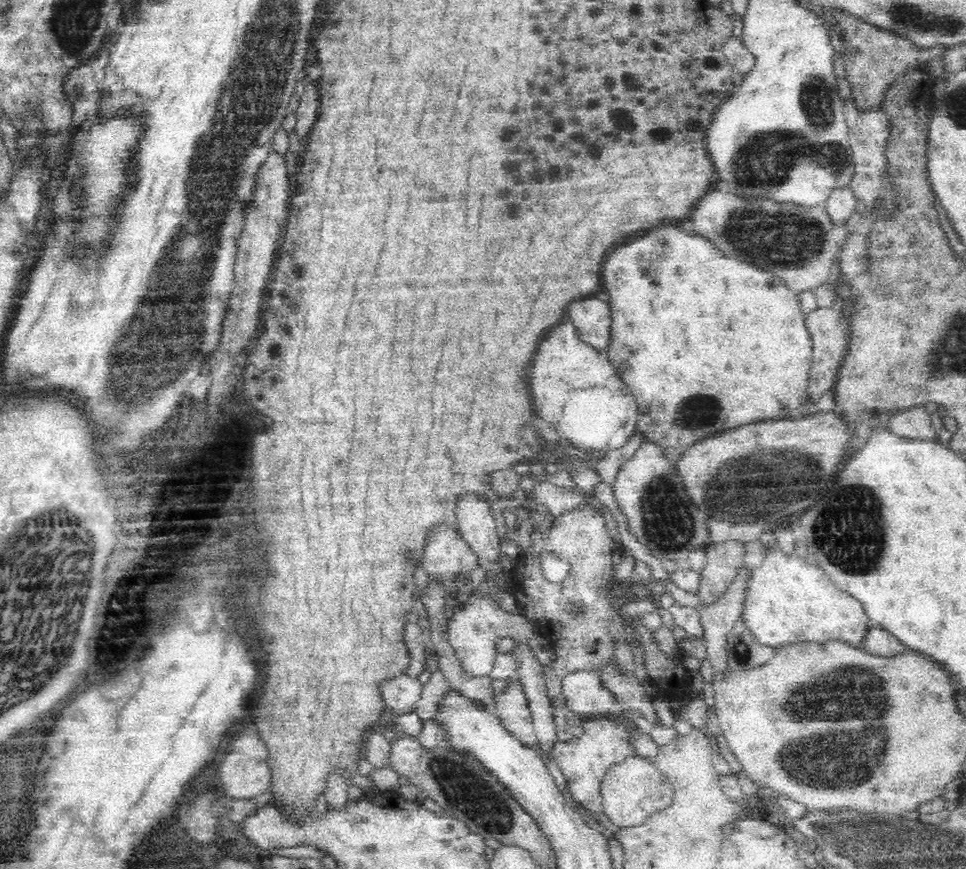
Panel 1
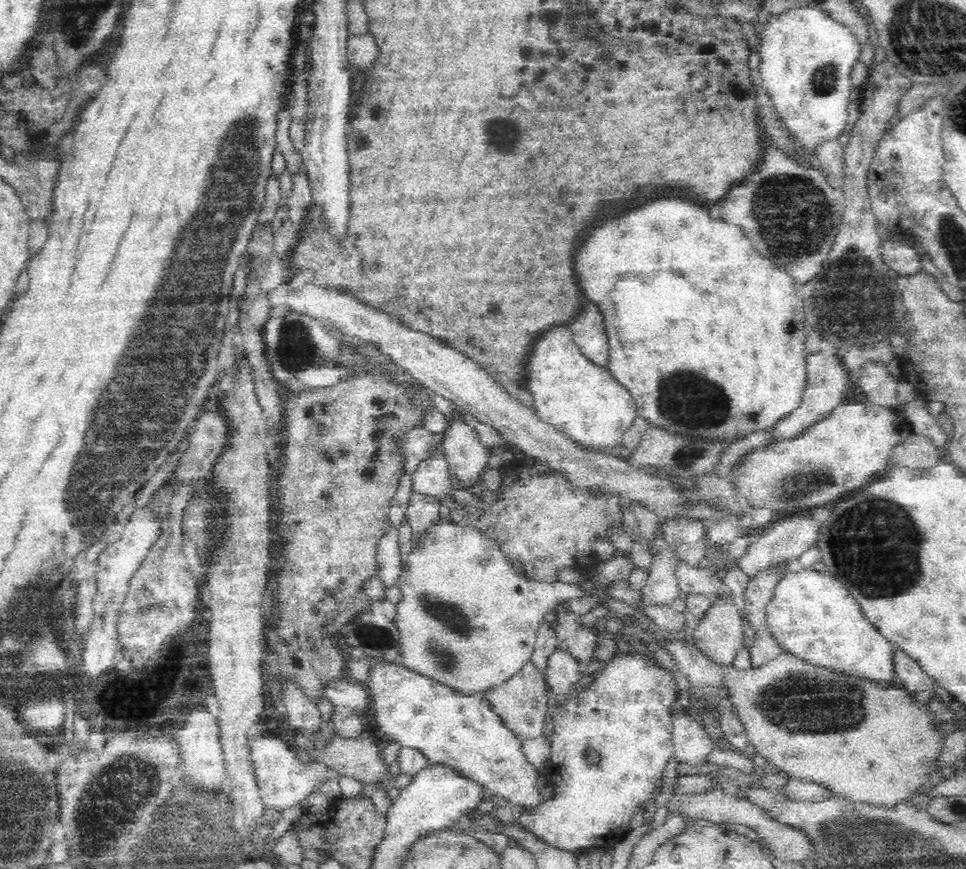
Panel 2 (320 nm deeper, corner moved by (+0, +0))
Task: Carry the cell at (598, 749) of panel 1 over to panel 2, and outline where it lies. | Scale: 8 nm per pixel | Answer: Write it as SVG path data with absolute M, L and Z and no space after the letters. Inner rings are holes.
M635 651L631 653L616 654L612 660L608 660L602 668L597 669L597 674L590 685L574 694L573 699L560 702L559 707L554 710L552 717L552 738L551 738L551 757L550 757L550 778L556 782L554 788L554 795L552 800L546 798L538 808L518 810L518 822L523 825L528 831L536 834L541 840L549 843L551 846L570 850L573 853L580 853L581 851L589 851L590 848L595 847L598 838L602 838L604 842L618 842L620 838L631 830L629 823L631 818L643 809L643 805L650 798L652 792L658 790L657 784L660 784L662 773L665 771L670 758L672 758L674 747L672 745L673 733L673 716L670 711L670 706L676 702L678 698L678 686L676 680L670 671L662 667L662 660L658 659L657 663L652 662L642 652ZM588 749L596 749L600 758L596 764L590 764L585 760L585 754Z

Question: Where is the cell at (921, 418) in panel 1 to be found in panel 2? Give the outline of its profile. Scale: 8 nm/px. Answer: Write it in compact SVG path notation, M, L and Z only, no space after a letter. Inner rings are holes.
M912 431L891 450L890 465L925 469L934 466L943 458L938 447L932 444L930 435Z

